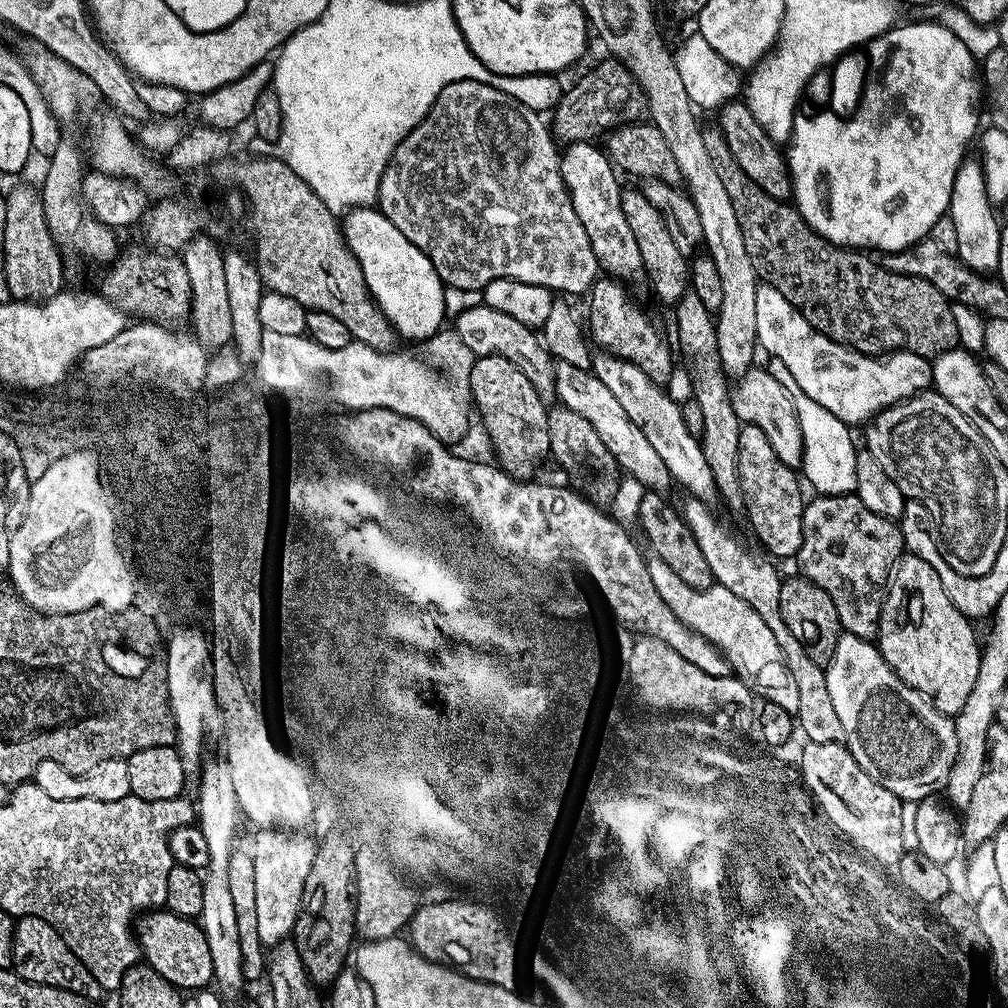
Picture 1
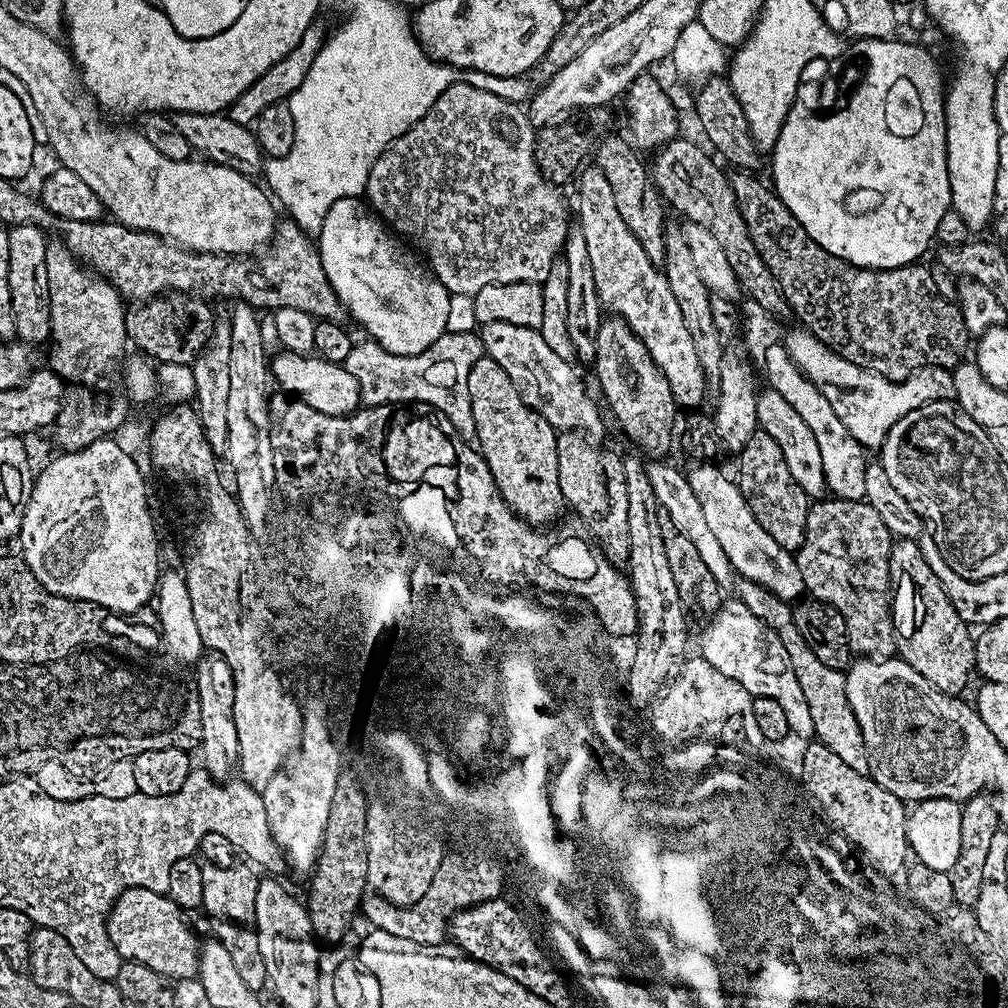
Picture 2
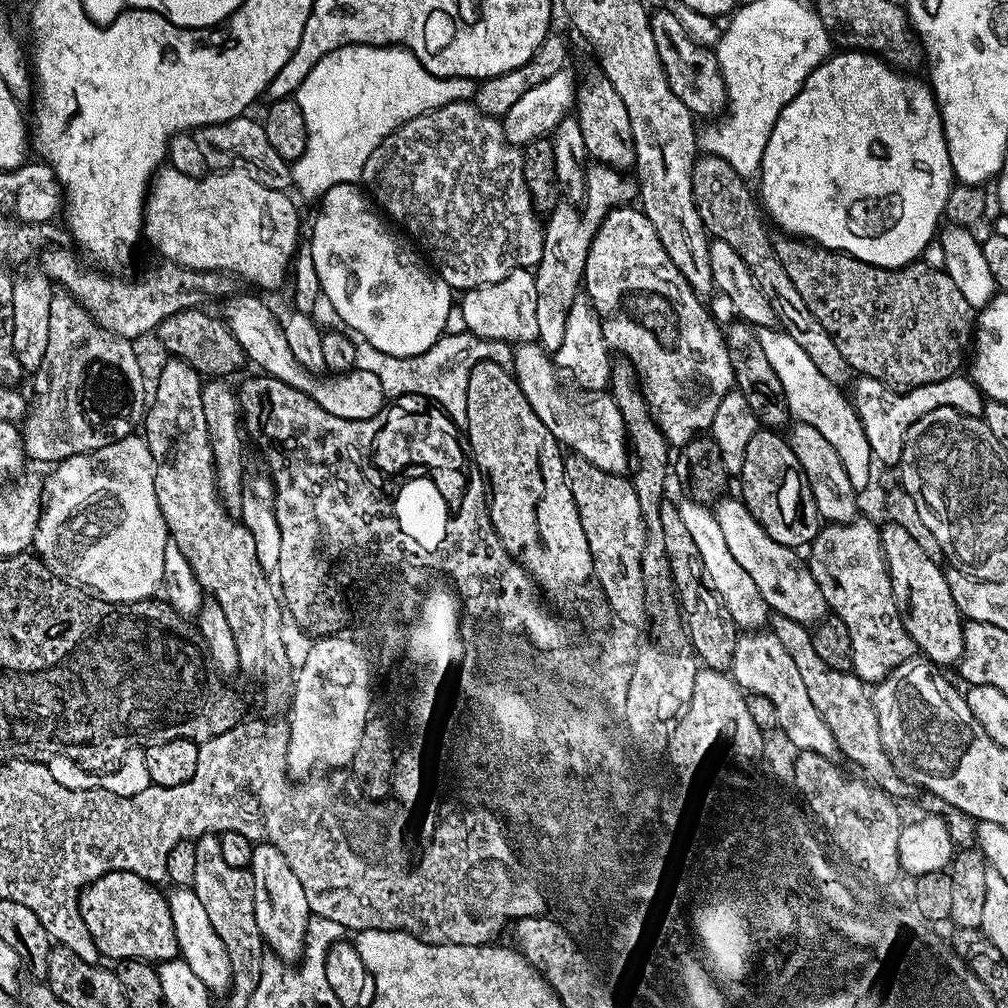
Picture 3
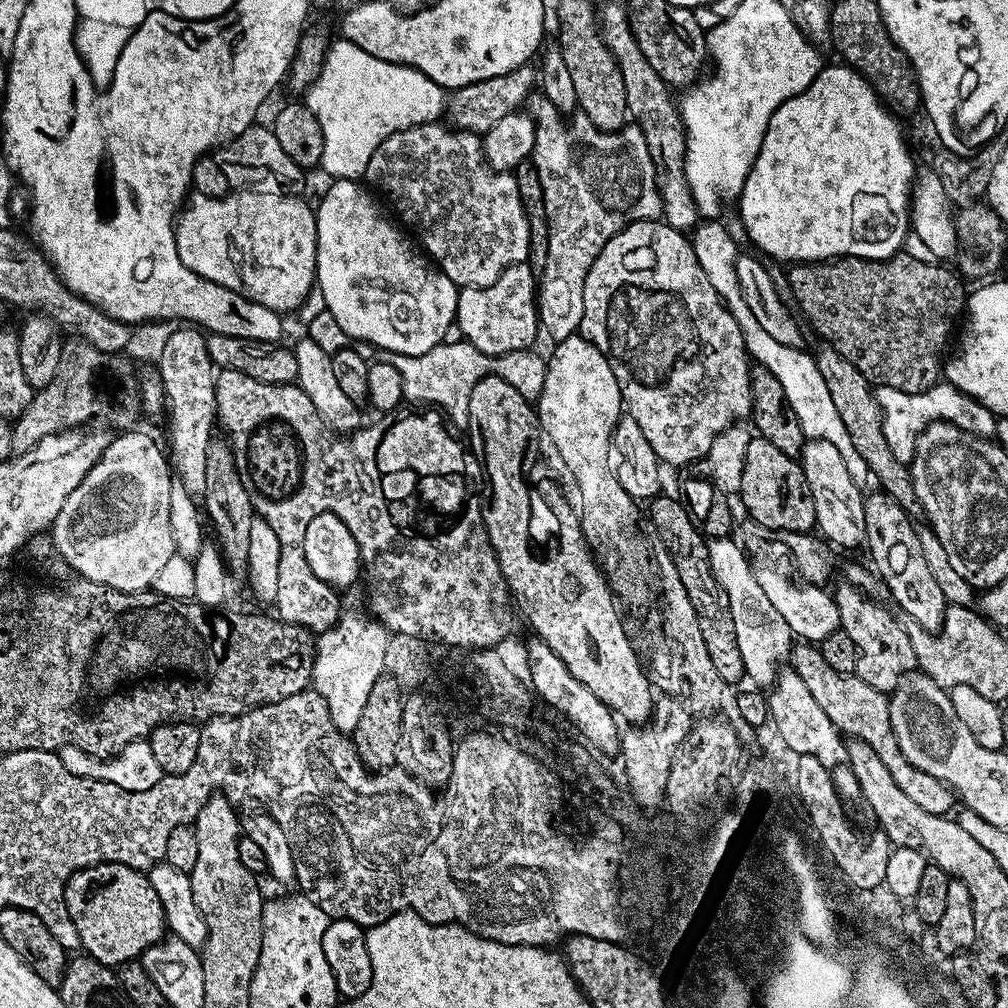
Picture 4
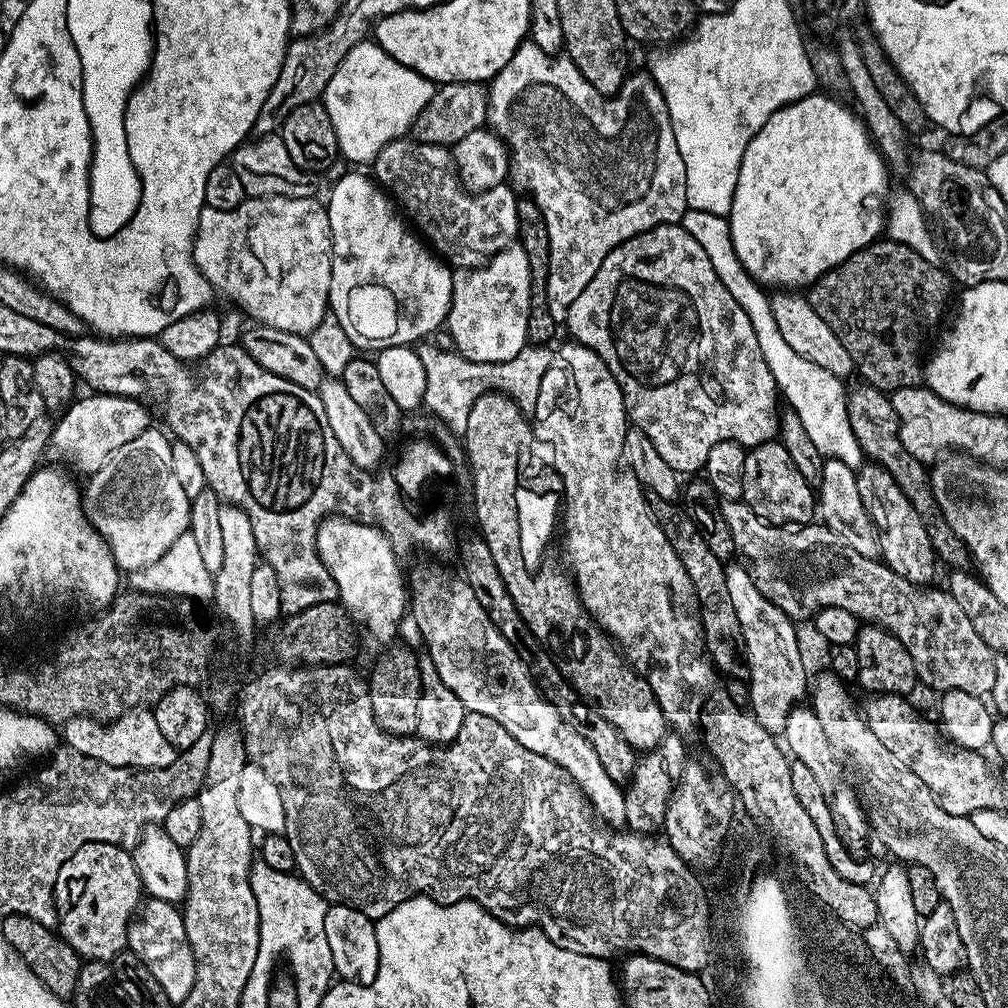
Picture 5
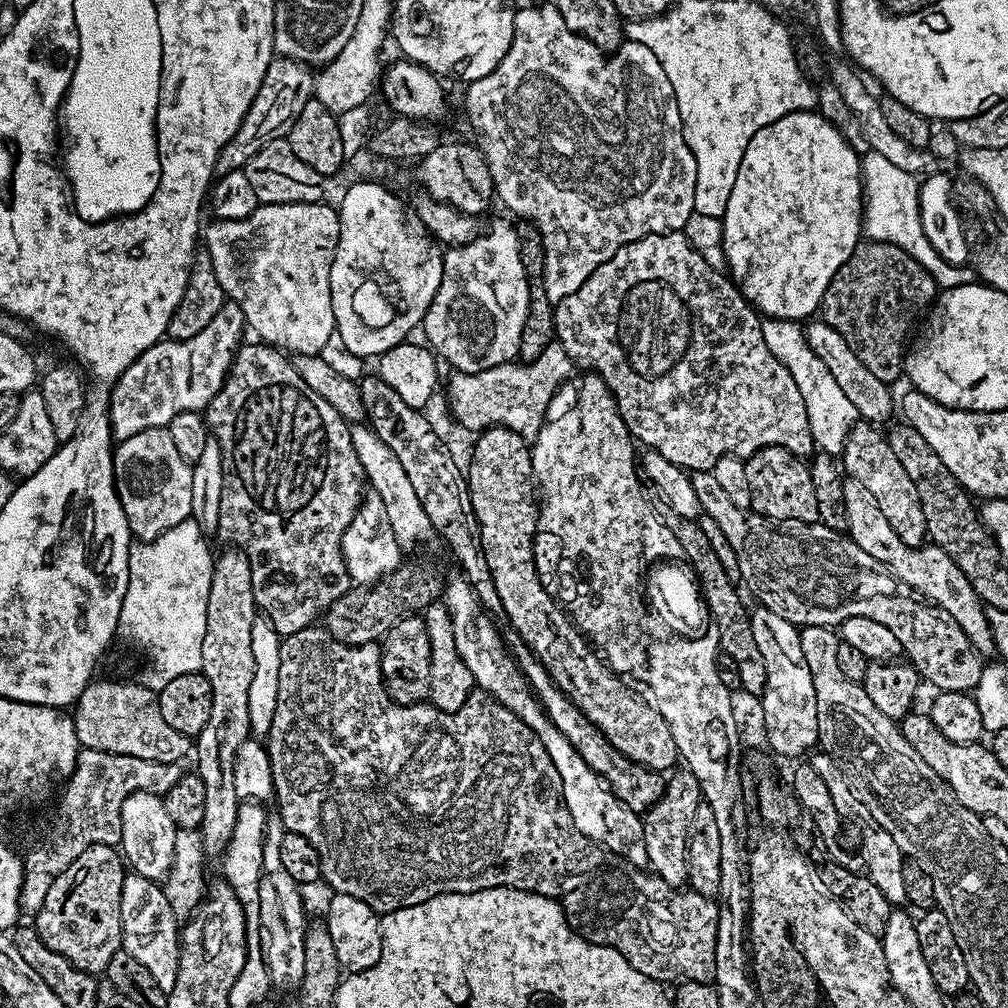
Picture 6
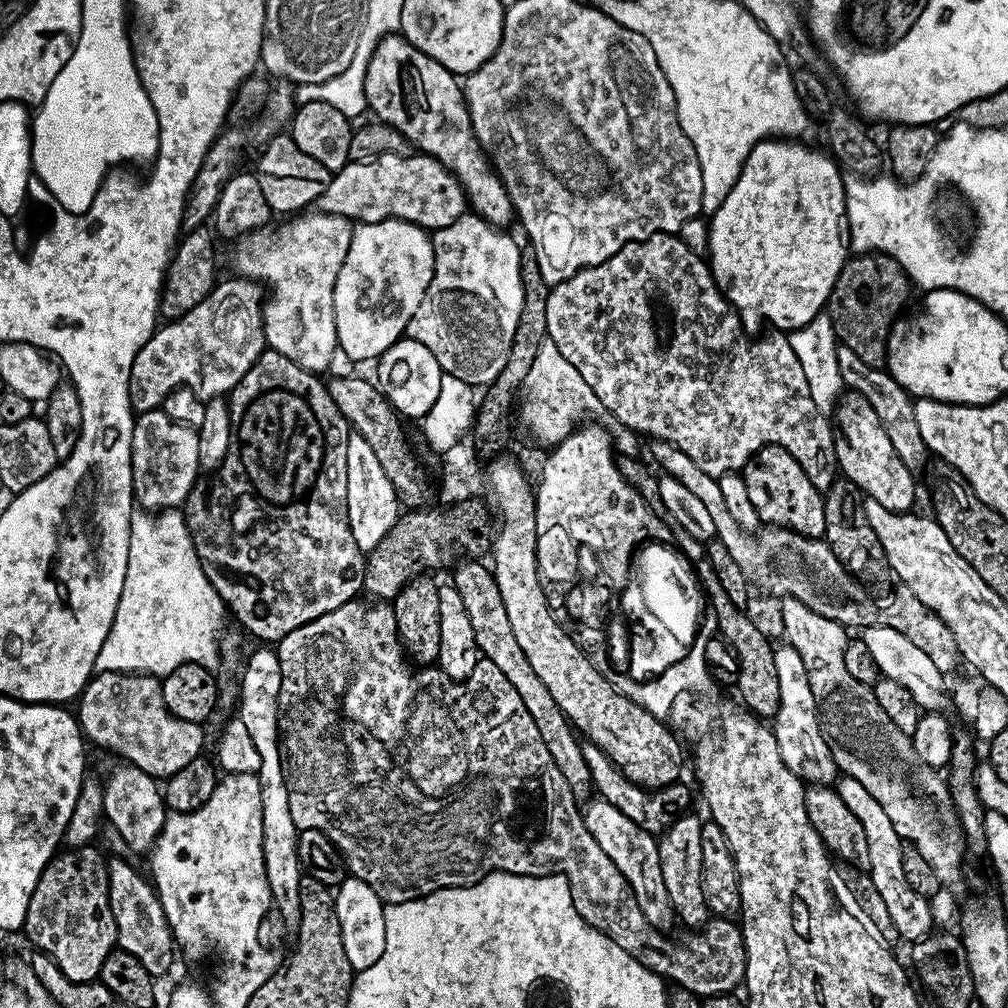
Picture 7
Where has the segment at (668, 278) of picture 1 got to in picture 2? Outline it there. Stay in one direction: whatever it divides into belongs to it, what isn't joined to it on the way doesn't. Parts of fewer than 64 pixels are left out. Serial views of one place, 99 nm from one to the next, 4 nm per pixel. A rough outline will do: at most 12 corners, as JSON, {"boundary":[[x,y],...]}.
{"boundary":[[605,139],[595,167],[646,258],[665,263],[664,208],[632,148]]}

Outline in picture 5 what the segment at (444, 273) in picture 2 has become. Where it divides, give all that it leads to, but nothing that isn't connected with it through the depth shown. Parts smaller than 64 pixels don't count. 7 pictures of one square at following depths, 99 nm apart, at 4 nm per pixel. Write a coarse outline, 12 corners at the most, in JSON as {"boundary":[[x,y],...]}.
{"boundary":[[382,146],[376,183],[453,269],[519,234],[507,183],[468,191],[451,151]]}

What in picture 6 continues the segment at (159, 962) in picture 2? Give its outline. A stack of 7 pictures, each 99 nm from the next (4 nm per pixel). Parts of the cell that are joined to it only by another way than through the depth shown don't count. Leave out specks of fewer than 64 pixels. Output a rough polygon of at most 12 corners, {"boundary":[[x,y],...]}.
{"boundary":[[95,844],[50,886],[36,933],[80,972],[121,951],[126,861]]}

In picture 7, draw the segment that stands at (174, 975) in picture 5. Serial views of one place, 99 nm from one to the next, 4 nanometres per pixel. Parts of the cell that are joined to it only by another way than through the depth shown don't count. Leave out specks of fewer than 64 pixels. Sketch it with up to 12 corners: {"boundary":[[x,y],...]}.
{"boundary":[[108,860],[119,947],[151,976],[172,964],[174,941],[149,877]]}

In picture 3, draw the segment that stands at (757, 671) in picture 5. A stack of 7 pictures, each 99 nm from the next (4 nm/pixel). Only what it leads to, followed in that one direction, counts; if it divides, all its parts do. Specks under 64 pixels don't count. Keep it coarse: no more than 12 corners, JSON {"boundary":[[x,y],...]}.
{"boundary":[[689,498],[682,522],[705,577],[737,629],[769,623],[770,609],[730,554],[716,513]]}

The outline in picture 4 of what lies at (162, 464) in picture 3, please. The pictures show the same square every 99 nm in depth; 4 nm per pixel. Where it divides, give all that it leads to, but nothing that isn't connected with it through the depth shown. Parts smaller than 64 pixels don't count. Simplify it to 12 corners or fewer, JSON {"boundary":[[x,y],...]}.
{"boundary":[[180,326],[163,347],[171,467],[206,486],[218,420],[208,336]]}

